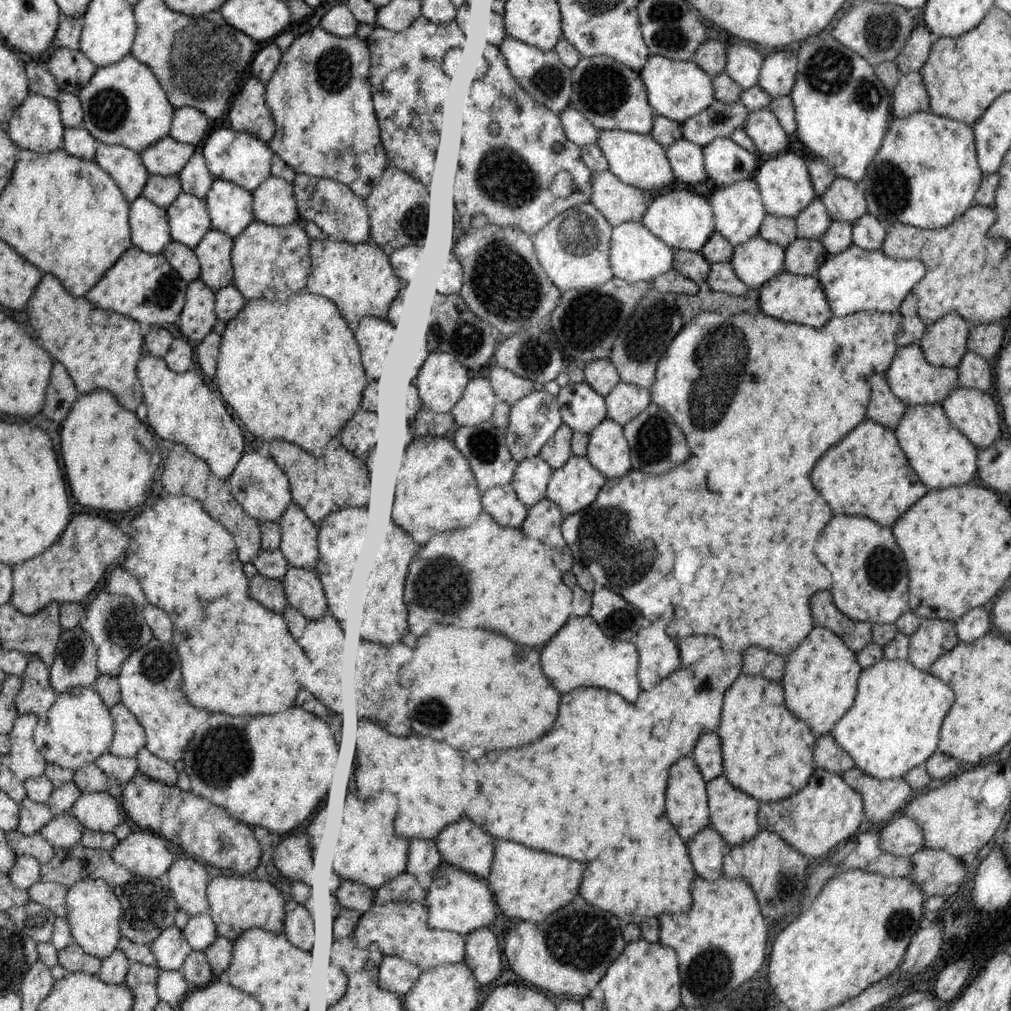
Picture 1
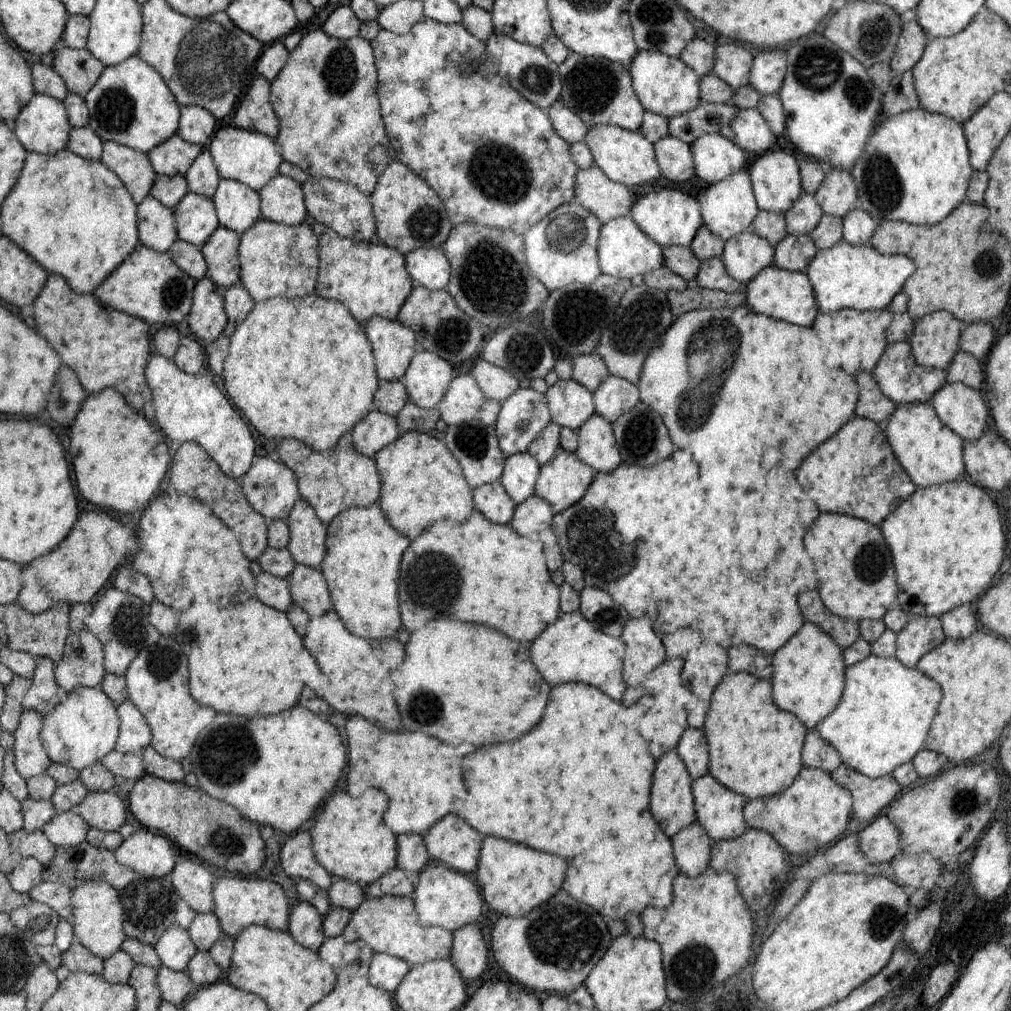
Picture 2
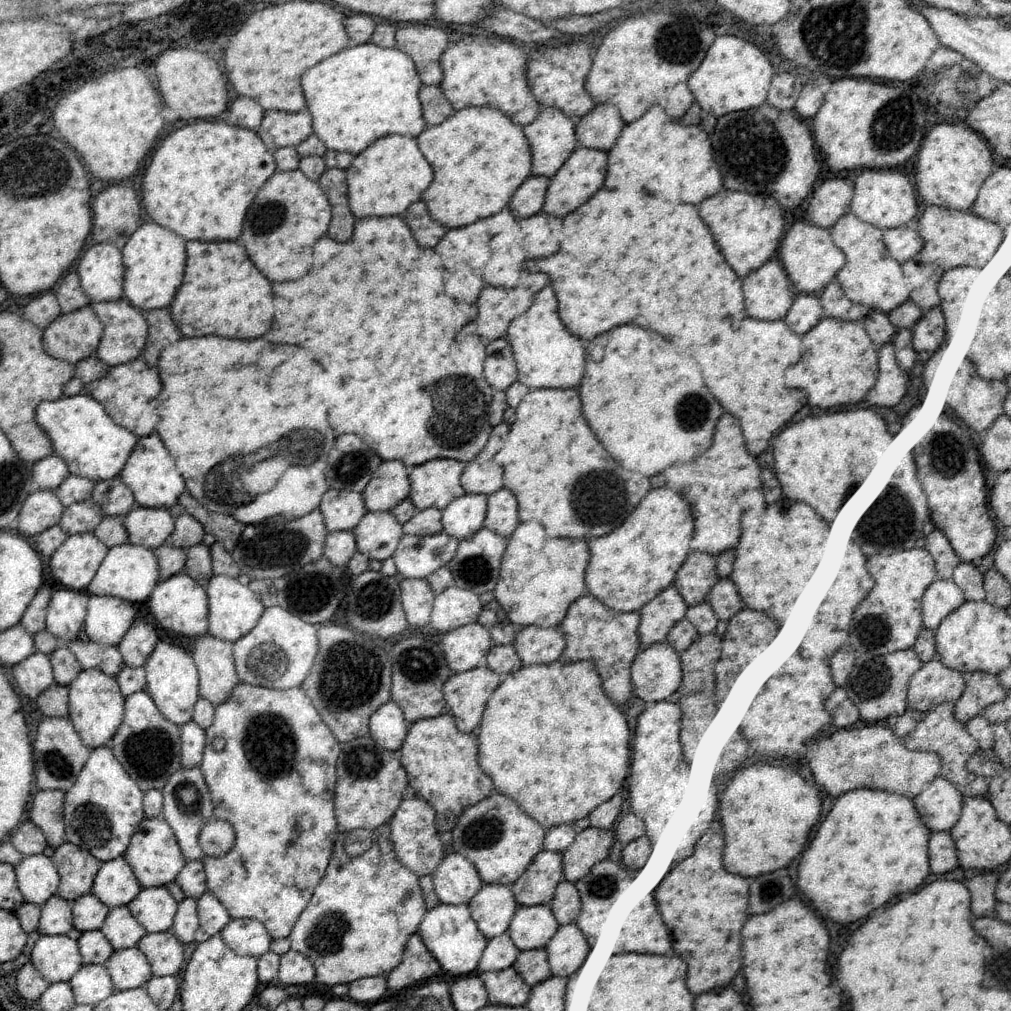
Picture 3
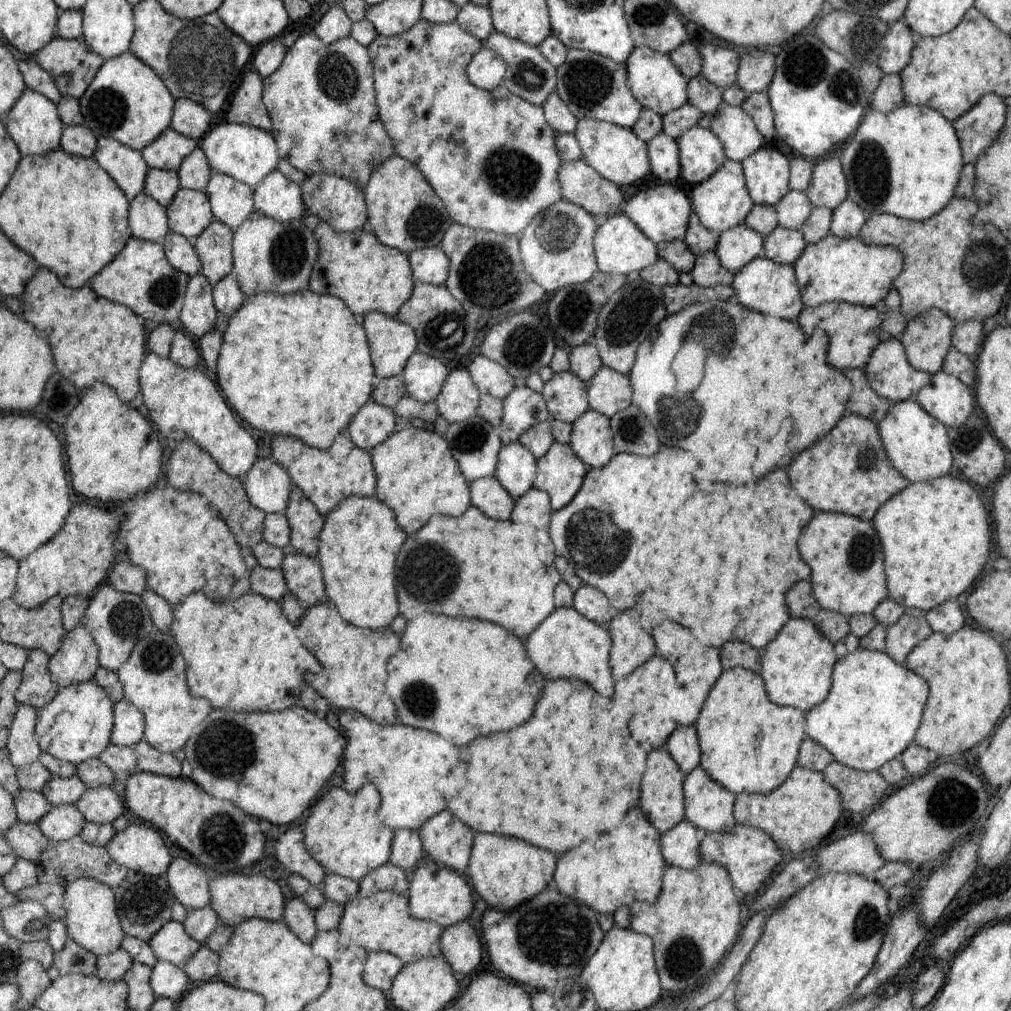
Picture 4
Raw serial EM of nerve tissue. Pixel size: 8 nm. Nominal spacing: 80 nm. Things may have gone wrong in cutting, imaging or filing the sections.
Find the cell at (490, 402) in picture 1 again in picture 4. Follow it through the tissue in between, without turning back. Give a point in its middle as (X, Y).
(459, 401)

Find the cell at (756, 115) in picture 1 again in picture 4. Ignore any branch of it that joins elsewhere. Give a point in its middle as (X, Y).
(738, 133)

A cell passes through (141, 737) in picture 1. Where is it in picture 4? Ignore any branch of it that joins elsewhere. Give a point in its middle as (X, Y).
(129, 730)

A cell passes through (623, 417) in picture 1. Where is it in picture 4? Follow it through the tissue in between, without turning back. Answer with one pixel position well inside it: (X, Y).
(610, 392)

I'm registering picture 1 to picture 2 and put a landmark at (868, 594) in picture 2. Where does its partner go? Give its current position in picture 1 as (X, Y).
(875, 595)

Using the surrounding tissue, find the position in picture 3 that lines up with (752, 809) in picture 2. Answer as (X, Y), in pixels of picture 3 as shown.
(522, 111)

